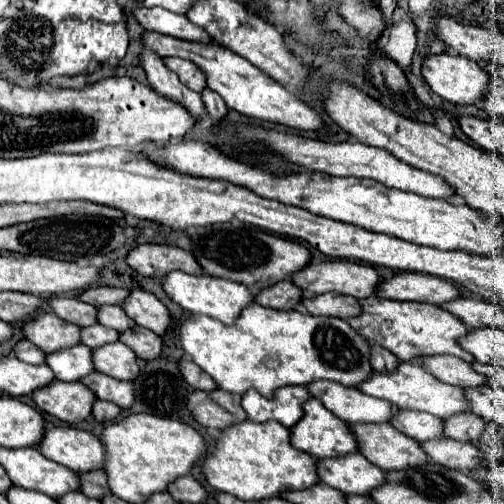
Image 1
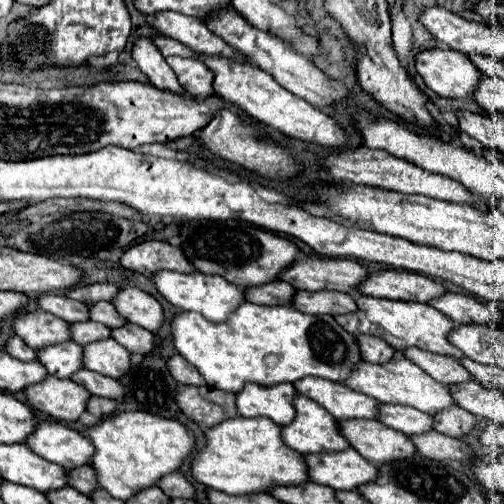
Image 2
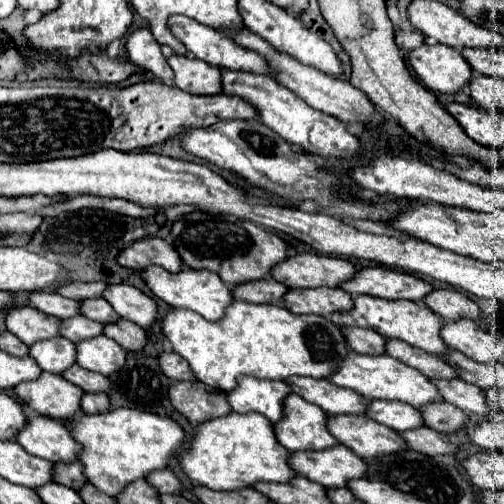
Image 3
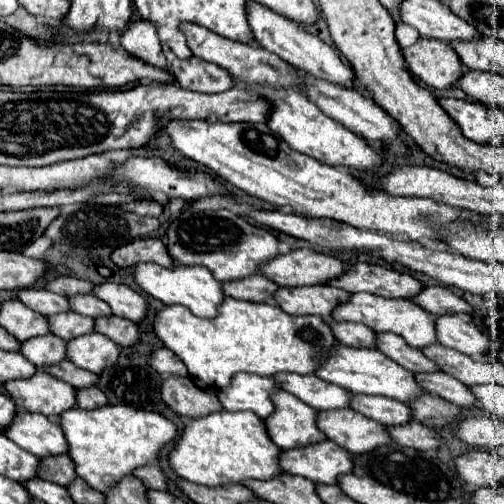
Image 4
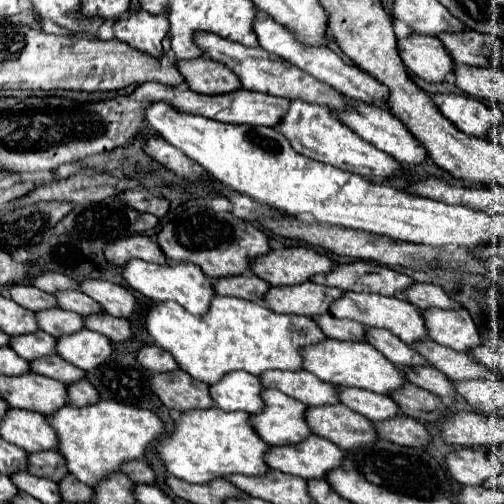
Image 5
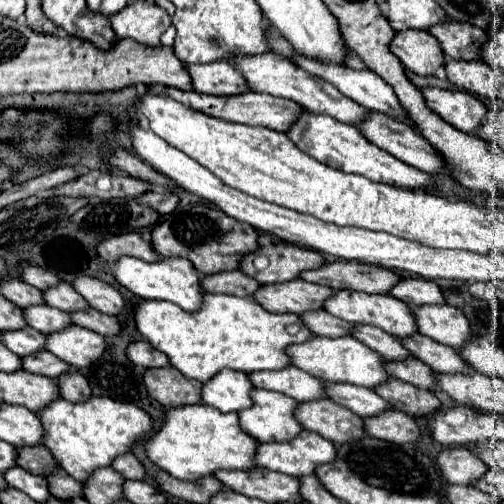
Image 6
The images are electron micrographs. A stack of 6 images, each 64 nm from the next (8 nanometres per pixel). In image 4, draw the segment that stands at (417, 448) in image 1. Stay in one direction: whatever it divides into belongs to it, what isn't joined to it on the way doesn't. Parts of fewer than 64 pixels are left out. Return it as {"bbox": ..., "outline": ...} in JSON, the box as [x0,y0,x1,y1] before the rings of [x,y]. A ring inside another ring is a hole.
{"bbox":[318,408,392,454],"outline":[[[350,408],[320,412],[318,428],[328,436],[328,440],[352,454],[364,454],[392,444],[392,436],[388,434],[386,426],[368,420]]]}

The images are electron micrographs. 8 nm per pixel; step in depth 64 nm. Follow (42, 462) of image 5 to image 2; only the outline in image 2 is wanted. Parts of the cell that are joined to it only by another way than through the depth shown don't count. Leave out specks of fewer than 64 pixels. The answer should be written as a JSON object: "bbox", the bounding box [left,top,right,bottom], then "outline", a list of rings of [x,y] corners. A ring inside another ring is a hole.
{"bbox":[68,466,100,496],"outline":[[[84,466],[84,468],[76,468],[68,474],[68,482],[72,488],[76,488],[78,492],[90,496],[94,490],[100,488],[98,480],[96,480],[96,472],[92,466]]]}

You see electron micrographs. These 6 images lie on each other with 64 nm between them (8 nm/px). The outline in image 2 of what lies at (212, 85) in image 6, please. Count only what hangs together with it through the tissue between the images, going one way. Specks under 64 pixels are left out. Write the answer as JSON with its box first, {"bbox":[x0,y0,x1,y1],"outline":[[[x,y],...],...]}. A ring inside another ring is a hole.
{"bbox":[166,56,214,98],"outline":[[[170,56],[166,58],[168,66],[176,72],[178,82],[184,86],[186,92],[190,92],[196,98],[206,98],[210,94],[214,94],[212,90],[212,72],[204,66],[204,62],[200,64],[200,60],[192,60],[192,58],[180,58],[180,56]]]}

